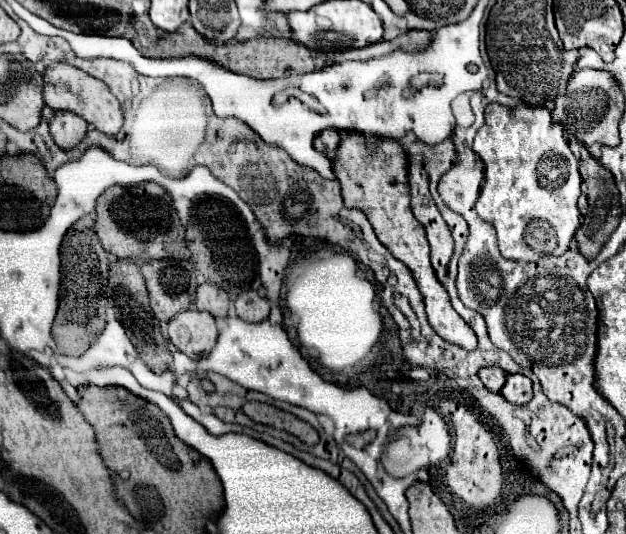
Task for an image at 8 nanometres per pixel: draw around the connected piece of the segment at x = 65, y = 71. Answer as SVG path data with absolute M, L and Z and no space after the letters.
M54 64L48 66L44 72L44 100L52 110L62 112L74 112L82 116L90 126L94 126L98 132L106 136L116 136L122 128L122 108L116 96L108 90L108 86L102 80L96 80L88 76L86 72L70 66L70 64Z

